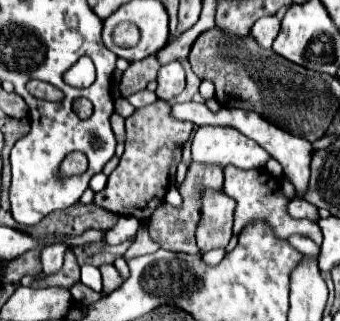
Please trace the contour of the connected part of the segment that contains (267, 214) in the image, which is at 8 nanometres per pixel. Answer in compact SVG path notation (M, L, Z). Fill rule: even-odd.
M229 167L223 171L225 173L225 193L229 197L235 199L237 207L235 207L235 225L233 225L233 235L239 235L243 225L247 225L249 221L267 221L273 231L277 233L277 237L281 239L289 239L291 235L303 235L309 237L311 241L315 241L317 245L321 245L321 229L315 221L309 219L293 219L287 213L287 203L289 199L283 195L279 181L265 169L237 169L237 167Z

